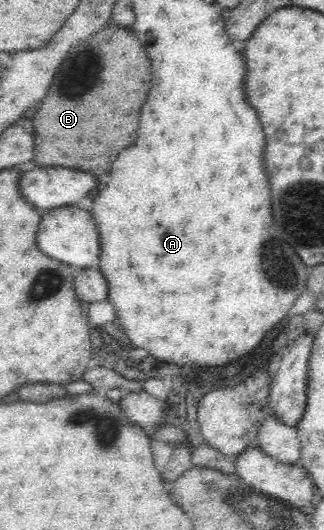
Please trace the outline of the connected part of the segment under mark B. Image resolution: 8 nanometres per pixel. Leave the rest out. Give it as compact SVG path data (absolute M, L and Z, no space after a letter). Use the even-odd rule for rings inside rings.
M111 22L98 35L82 43L74 43L62 67L54 75L54 83L50 85L46 99L42 99L29 113L34 126L31 165L74 167L96 175L102 169L110 171L116 155L136 141L138 115L124 117L122 107L130 109L128 105L132 103L132 111L140 111L144 105L150 87L148 59L145 47L136 35L130 29ZM100 99L104 99L104 107L96 107Z

